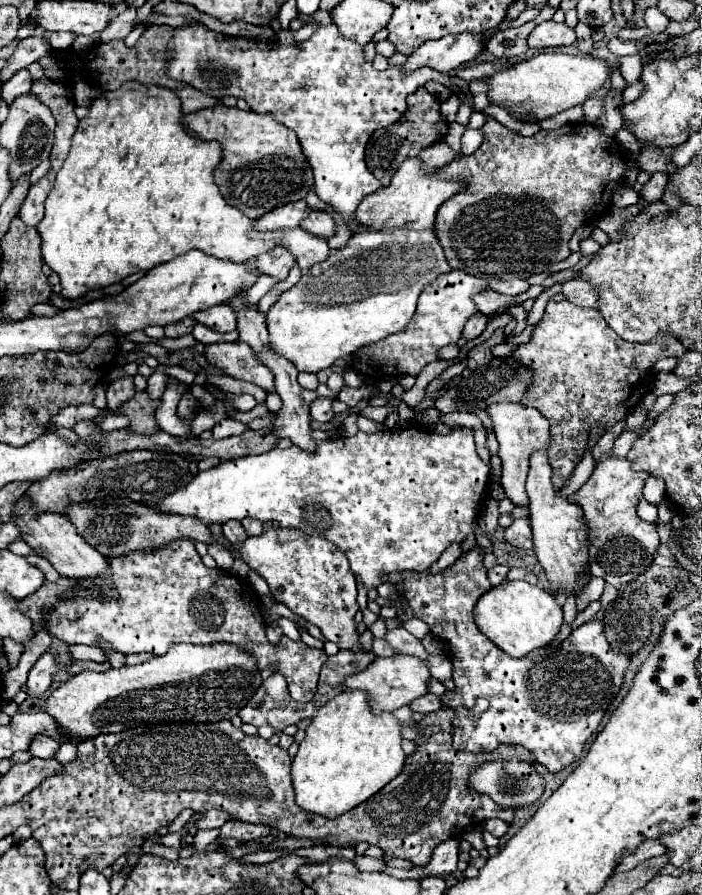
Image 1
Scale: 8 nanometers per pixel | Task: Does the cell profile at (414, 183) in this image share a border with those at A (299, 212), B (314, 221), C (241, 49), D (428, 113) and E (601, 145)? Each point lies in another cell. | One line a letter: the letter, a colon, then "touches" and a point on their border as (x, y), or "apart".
A: apart
B: apart
C: touches (359, 203)
D: touches (397, 170)
E: touches (450, 196)

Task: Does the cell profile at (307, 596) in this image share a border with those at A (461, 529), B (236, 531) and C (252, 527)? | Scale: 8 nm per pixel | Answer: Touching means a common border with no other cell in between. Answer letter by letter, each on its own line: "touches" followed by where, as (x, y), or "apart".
A: touches (327, 540)
B: touches (242, 544)
C: touches (258, 535)

